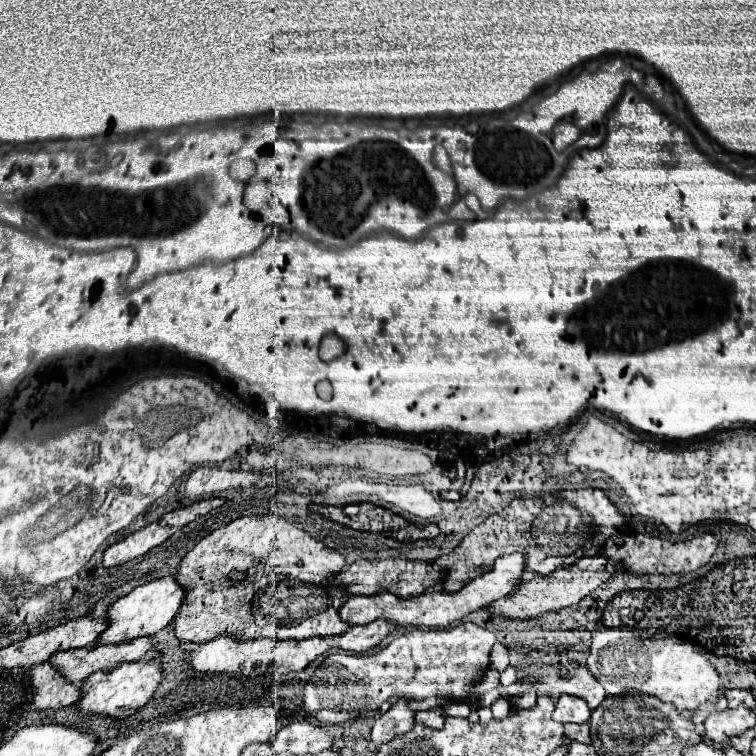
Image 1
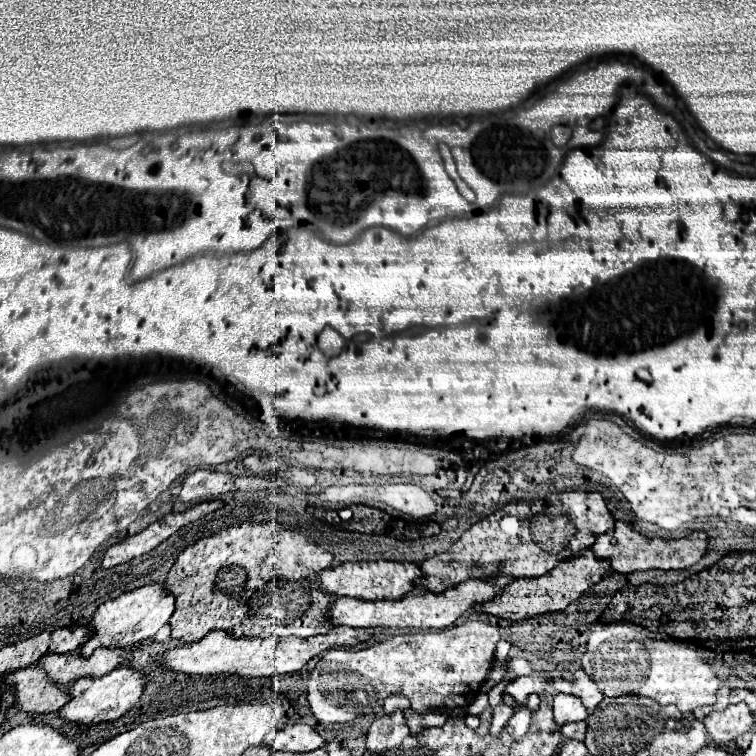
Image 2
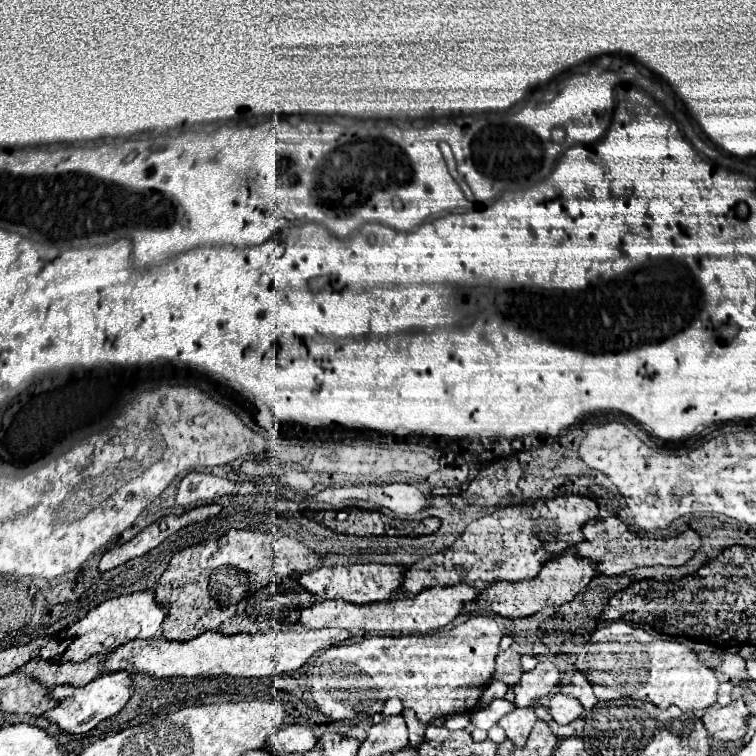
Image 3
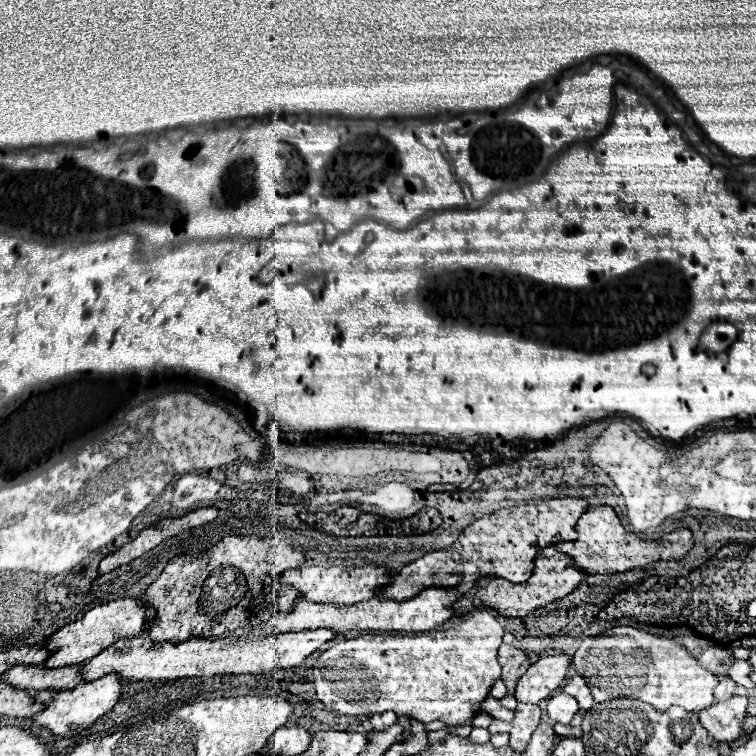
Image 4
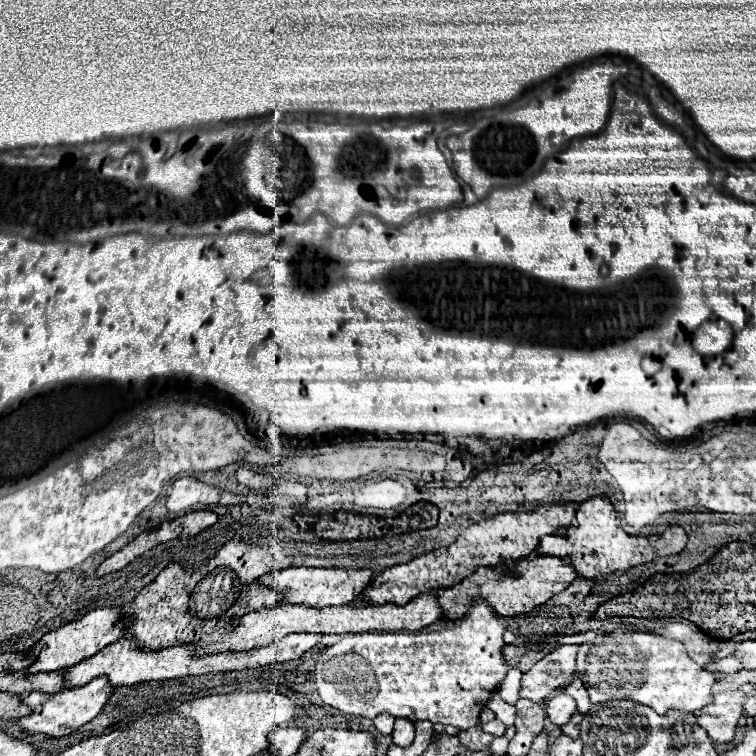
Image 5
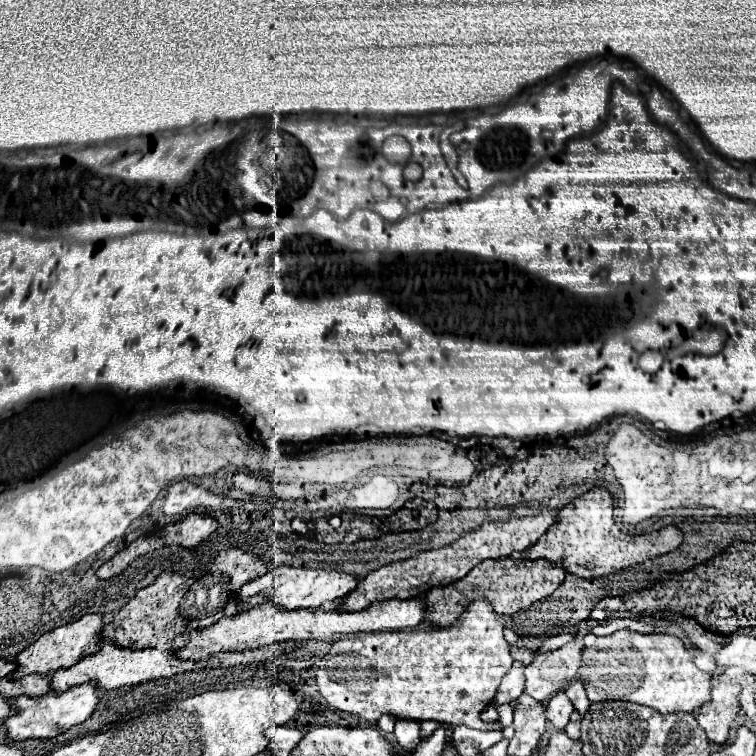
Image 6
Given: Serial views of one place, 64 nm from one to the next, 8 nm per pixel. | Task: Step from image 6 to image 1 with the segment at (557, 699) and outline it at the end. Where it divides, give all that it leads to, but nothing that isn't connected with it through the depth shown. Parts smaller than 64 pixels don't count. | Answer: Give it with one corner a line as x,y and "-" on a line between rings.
562,694
556,700
556,710
554,710
554,720
556,722
562,722
562,724
564,722
582,724
582,722
590,720
590,714
592,714
592,710
584,704
584,700
580,700
576,696

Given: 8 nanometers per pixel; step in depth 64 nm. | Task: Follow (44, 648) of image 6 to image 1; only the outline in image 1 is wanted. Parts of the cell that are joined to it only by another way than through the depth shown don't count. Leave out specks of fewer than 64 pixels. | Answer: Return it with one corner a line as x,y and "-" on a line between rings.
174,576
152,580
144,586
134,588
130,594
118,598
108,606
106,618
104,618
108,622
108,628
96,638
94,644
122,644
128,640
136,640
140,636
154,636
174,620
182,598
184,598
184,592
176,584

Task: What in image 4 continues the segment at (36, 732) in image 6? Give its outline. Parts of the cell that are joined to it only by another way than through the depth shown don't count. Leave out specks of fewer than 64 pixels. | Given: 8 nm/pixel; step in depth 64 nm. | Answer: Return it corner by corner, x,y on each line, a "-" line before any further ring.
112,674
102,676
98,680
92,680
88,684
80,684
74,690
38,692
38,694
34,694
34,700
42,702
44,710
38,712
36,716
32,716
32,722
40,728
48,728
56,736
76,736
82,730
86,730
88,726
92,726
98,716
110,712
112,706
116,704
116,700
118,700
120,692
122,692
120,678
112,676

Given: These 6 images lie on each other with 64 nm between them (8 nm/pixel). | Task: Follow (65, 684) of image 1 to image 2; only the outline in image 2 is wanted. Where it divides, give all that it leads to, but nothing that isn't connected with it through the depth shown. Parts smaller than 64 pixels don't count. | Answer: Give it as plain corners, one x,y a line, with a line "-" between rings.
24,668
8,674
4,682
10,684
14,692
16,708
22,712
32,714
44,714
44,712
56,712
68,702
68,694
62,686
52,684
46,680
46,674
42,668

